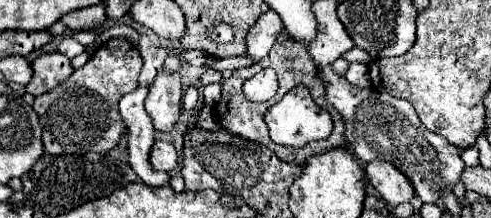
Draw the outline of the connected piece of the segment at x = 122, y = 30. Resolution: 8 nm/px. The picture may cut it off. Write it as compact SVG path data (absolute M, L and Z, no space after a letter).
M122 23L122 25L114 25L114 27L98 33L94 45L102 45L104 41L108 41L108 39L112 39L112 37L122 37L122 39L128 39L128 41L132 41L132 43L138 43L138 41L140 41L140 33L138 33L132 25Z

